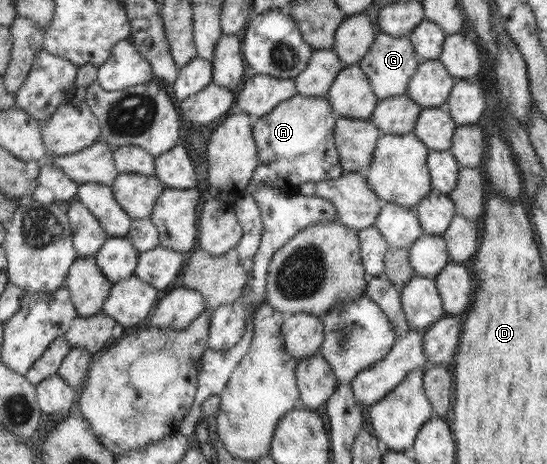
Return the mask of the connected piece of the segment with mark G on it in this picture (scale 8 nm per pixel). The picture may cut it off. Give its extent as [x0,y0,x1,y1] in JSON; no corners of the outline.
[358,31,420,100]

